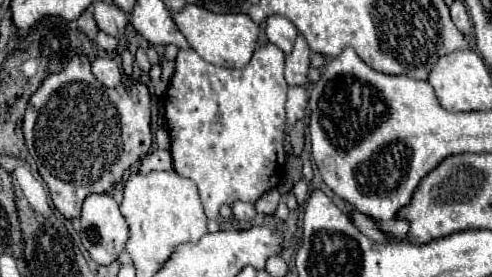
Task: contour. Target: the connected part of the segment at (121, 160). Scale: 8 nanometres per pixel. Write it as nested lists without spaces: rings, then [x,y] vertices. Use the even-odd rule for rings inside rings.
[[[86,55],[72,57],[60,73],[52,73],[44,79],[28,101],[22,133],[26,147],[38,165],[38,173],[50,189],[54,207],[66,219],[80,217],[80,207],[86,195],[106,193],[108,189],[112,191],[114,185],[122,181],[124,173],[150,151],[150,117],[150,91],[142,81],[128,83],[128,87],[120,85],[120,89],[104,89],[92,75]],[[98,137],[104,137],[104,143],[100,143]],[[94,145],[96,155],[92,157]],[[82,159],[88,159],[92,165],[88,167],[88,163],[82,163]]]

